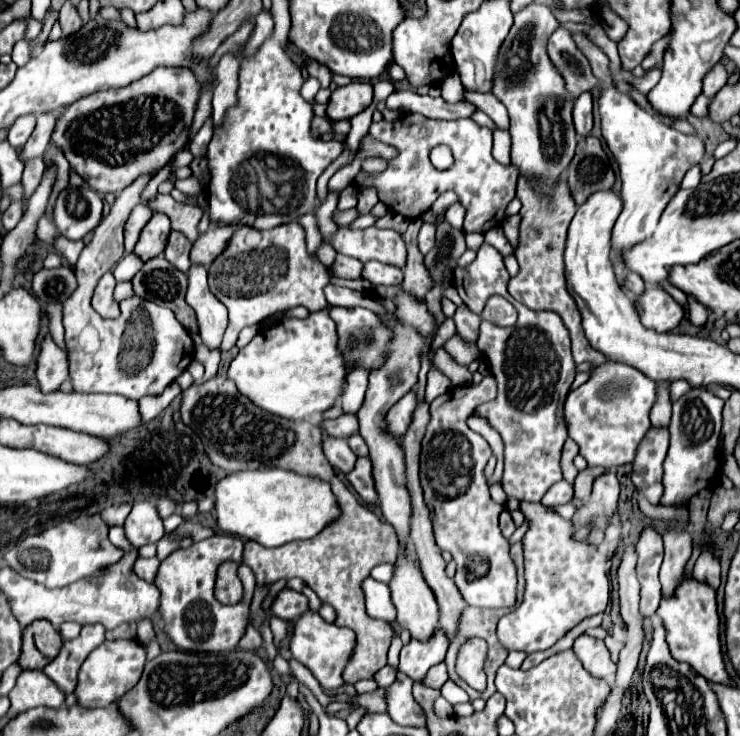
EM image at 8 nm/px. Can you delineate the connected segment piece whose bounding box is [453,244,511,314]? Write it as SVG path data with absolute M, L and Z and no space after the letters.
M481 244L477 258L469 266L455 268L453 282L465 306L475 314L483 312L487 298L493 294L511 300L507 292L509 272L503 264L503 256L491 244Z

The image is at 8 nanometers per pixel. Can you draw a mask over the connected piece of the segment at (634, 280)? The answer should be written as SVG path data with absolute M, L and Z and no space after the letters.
M629 272L629 276L627 276L627 288L629 288L633 294L641 296L643 290L645 290L645 280L643 280L637 272Z

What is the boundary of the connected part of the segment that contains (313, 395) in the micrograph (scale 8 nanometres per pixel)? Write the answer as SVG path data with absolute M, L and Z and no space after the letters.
M327 308L309 312L307 318L285 318L275 322L239 350L227 376L237 384L243 396L271 414L289 420L305 420L313 414L321 414L335 406L347 384L337 324Z

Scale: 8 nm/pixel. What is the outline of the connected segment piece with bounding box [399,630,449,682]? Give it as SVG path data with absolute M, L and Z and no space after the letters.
M443 630L435 632L435 636L427 642L413 640L401 648L401 664L399 670L407 674L415 682L423 682L429 668L445 660L449 640L443 636Z

